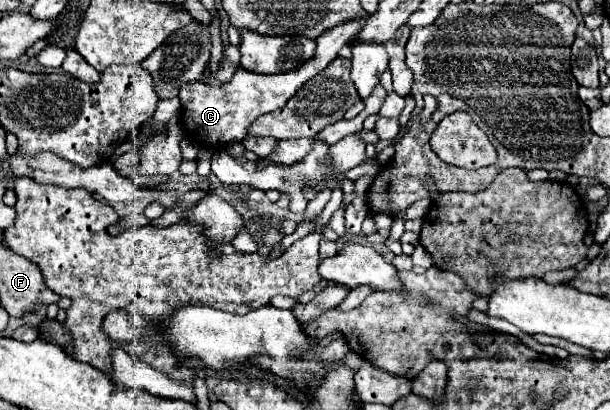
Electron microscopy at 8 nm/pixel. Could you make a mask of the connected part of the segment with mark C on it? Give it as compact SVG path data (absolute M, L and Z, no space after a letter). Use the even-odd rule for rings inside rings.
M359 17L359 19L351 19L345 21L341 25L337 25L335 29L329 29L325 33L321 33L315 43L315 55L305 61L301 67L291 69L287 73L275 73L275 75L259 75L259 73L251 73L243 67L239 67L235 71L235 75L231 77L231 81L227 83L203 83L203 81L189 81L181 87L179 91L179 99L183 105L183 113L187 111L187 119L183 119L187 137L195 143L205 143L205 145L217 145L217 143L229 143L229 141L241 141L245 137L245 131L249 129L249 125L265 113L277 111L281 109L291 95L311 77L315 77L321 69L325 69L331 59L337 57L339 49L347 43L353 41L355 33L359 33L365 23L367 17Z

